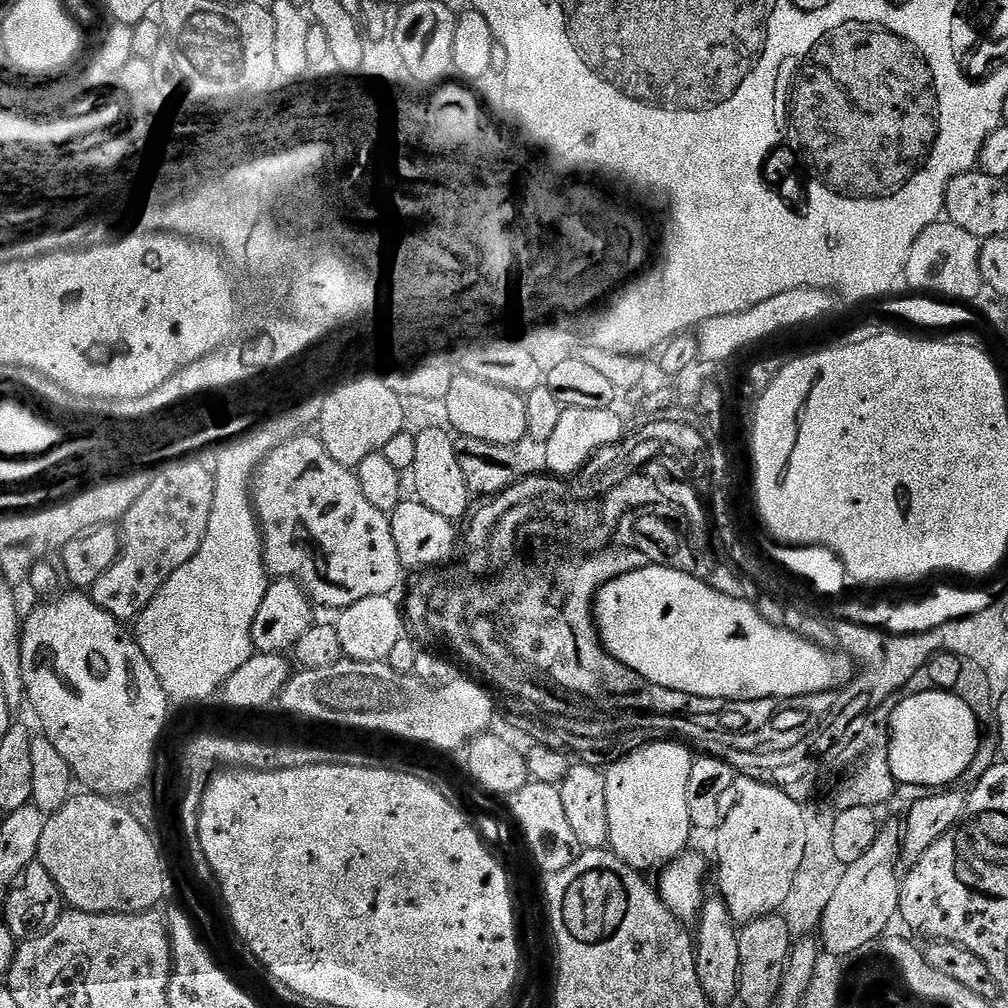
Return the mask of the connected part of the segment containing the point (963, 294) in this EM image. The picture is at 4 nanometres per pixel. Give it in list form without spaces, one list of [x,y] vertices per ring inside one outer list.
[[[951,222],[931,224],[922,234],[918,234],[918,242],[910,250],[906,272],[913,275],[912,284],[926,288],[944,289],[944,292],[955,293],[964,302],[971,302],[979,292],[985,291],[982,270],[980,269],[981,240],[974,234],[966,234],[962,226]]]

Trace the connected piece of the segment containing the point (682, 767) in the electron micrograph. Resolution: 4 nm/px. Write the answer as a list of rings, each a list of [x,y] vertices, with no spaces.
[[[653,742],[645,743],[635,752],[628,756],[622,757],[620,760],[615,760],[609,763],[606,768],[606,814],[610,817],[610,838],[608,844],[611,851],[616,853],[619,860],[624,860],[629,866],[637,870],[645,870],[644,868],[656,868],[655,870],[663,869],[664,865],[681,856],[689,847],[688,839],[694,836],[692,819],[690,818],[690,802],[687,801],[687,790],[690,786],[690,772],[692,770],[692,762],[694,752],[688,748],[683,748],[680,744],[652,744]]]

